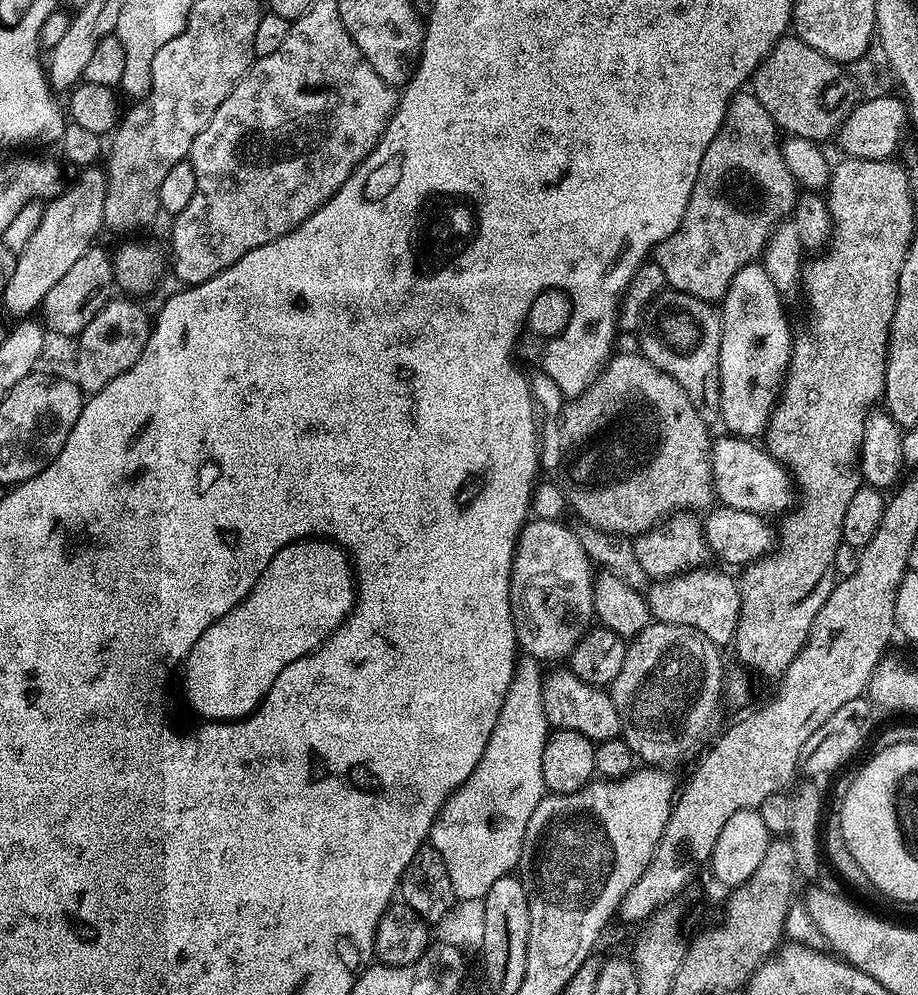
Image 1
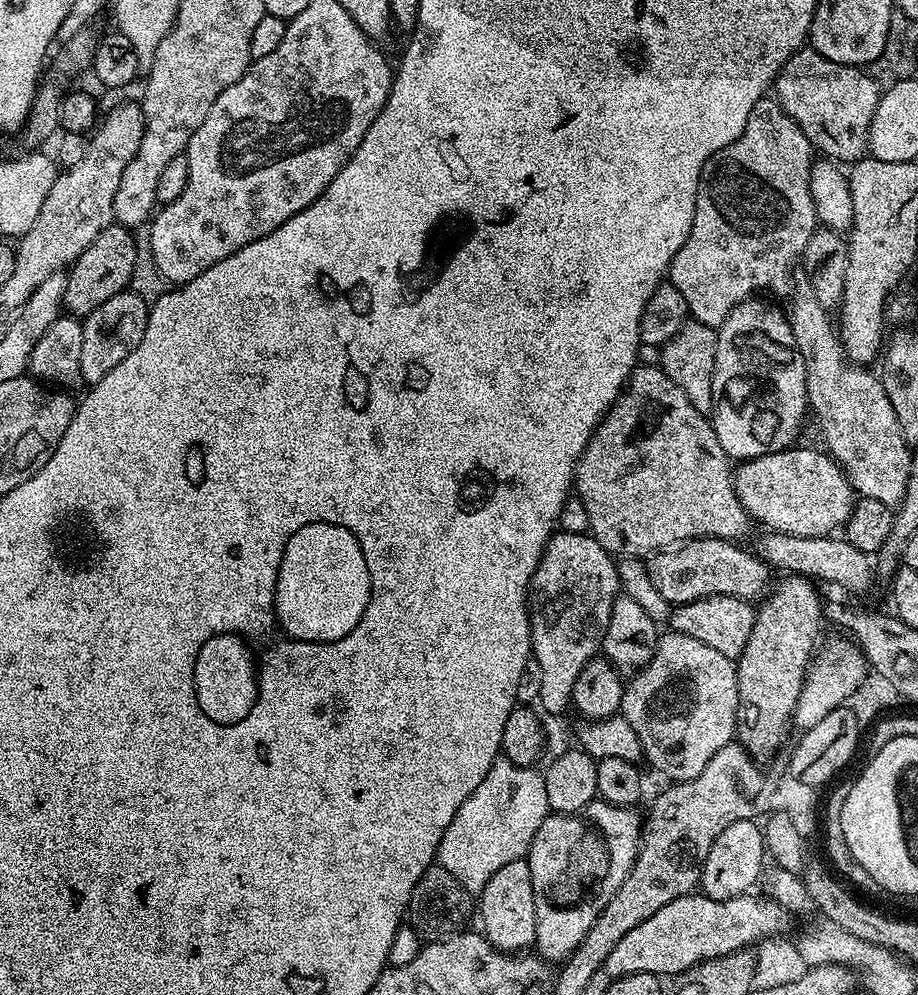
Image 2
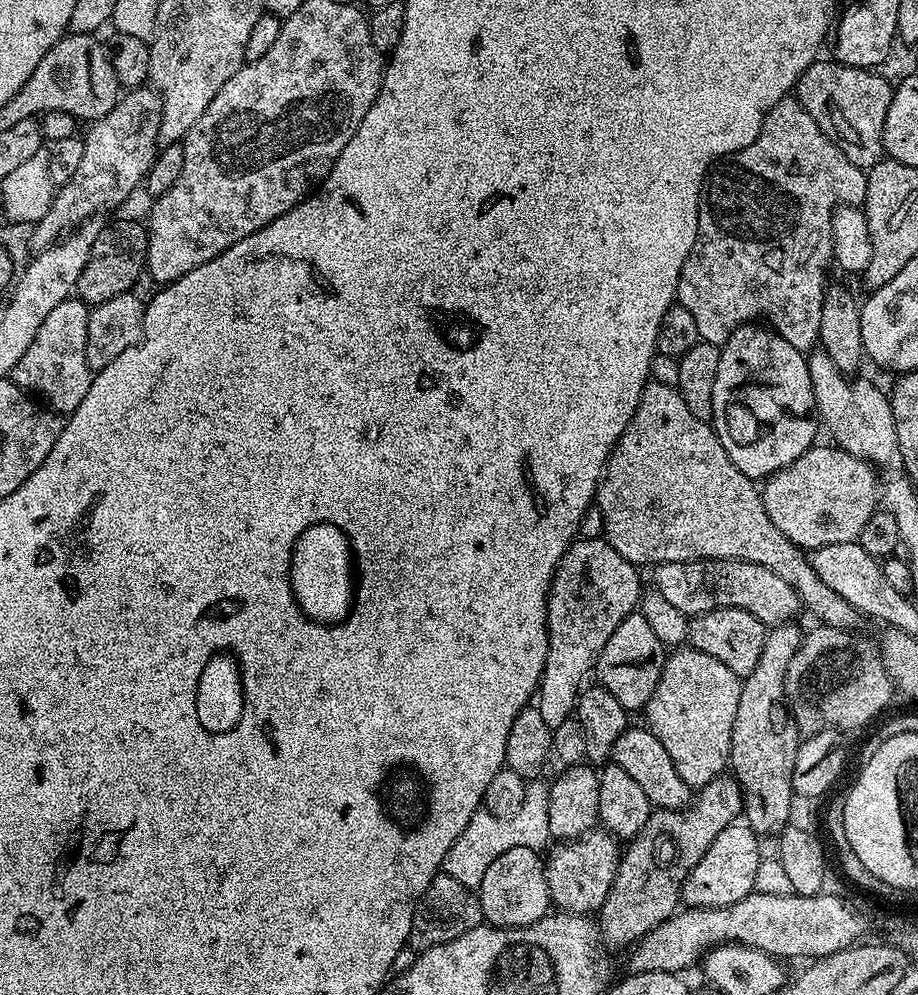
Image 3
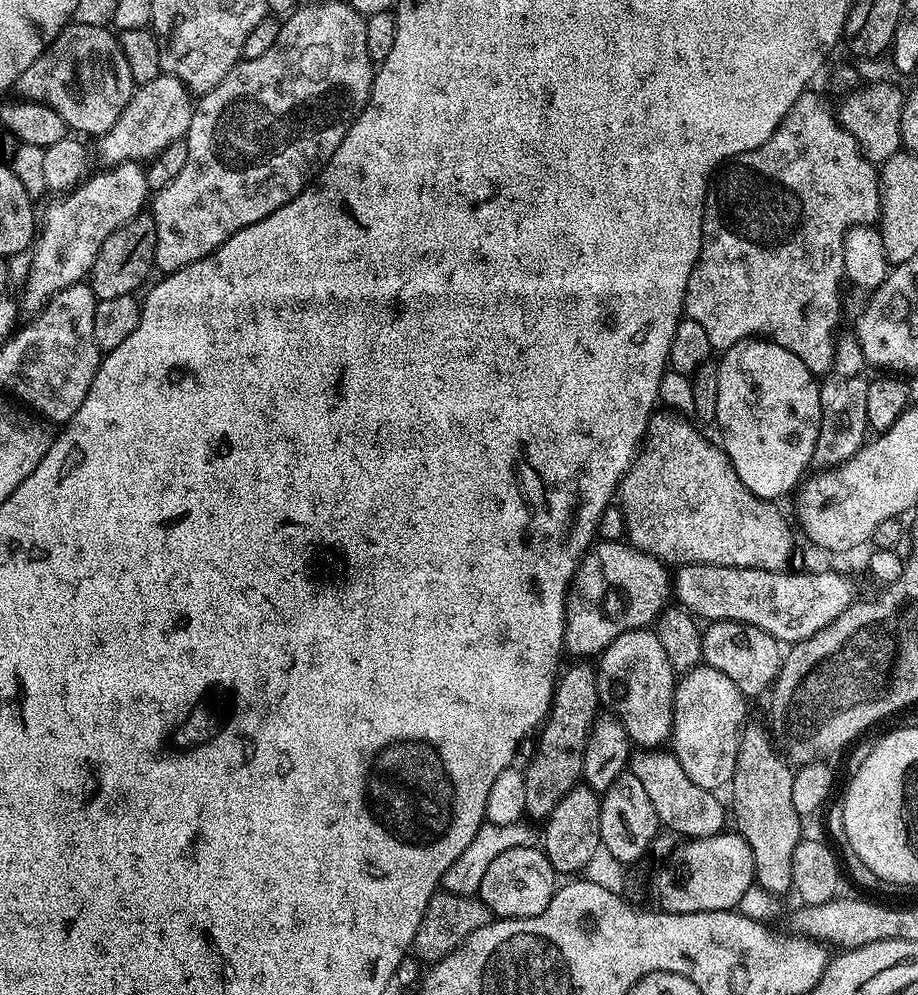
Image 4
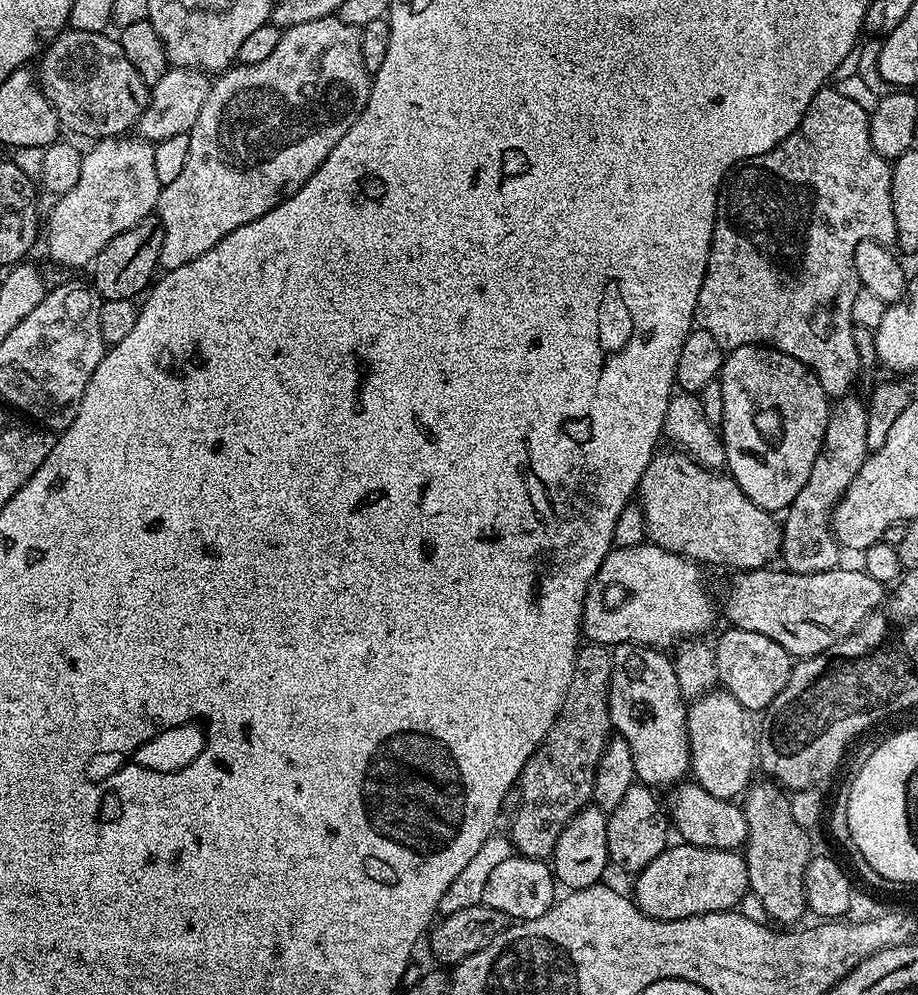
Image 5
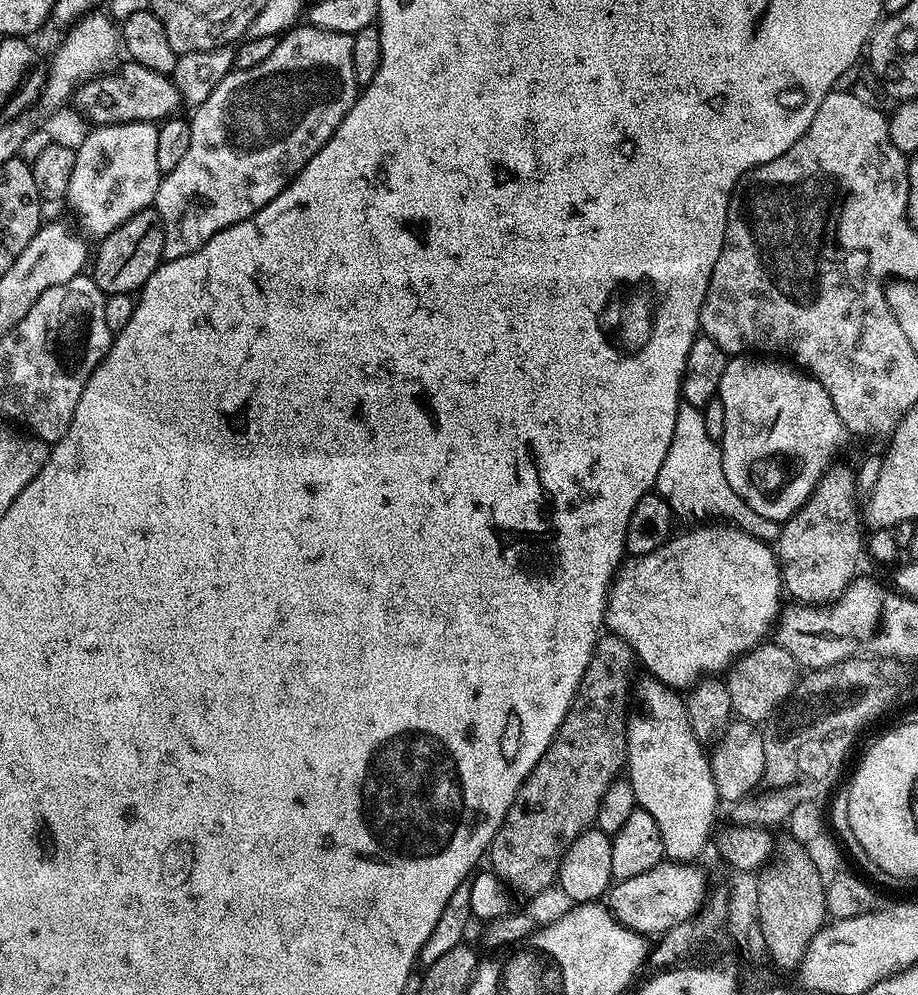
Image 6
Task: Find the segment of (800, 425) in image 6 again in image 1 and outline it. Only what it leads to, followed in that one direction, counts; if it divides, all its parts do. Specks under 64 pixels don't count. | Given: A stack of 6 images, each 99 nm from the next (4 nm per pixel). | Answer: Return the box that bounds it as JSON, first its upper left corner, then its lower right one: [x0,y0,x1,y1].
[719,263,792,438]

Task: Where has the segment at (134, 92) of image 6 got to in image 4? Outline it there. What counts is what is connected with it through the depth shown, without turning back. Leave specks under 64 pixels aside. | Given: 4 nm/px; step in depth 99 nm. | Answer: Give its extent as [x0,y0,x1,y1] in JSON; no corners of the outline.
[15,22,133,138]

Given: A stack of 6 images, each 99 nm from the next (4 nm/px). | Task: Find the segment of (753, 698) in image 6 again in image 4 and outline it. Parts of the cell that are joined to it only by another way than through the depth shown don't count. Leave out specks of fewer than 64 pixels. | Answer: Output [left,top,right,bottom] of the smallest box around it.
[702,620,782,698]

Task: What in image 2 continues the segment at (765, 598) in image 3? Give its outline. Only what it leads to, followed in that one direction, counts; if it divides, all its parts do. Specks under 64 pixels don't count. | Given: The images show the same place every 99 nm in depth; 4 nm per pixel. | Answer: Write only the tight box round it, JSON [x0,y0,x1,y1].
[646,538,770,605]

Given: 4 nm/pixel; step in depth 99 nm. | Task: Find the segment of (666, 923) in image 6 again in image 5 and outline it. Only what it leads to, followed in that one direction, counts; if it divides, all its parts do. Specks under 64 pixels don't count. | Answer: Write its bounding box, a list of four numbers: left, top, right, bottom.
[635,842,750,920]

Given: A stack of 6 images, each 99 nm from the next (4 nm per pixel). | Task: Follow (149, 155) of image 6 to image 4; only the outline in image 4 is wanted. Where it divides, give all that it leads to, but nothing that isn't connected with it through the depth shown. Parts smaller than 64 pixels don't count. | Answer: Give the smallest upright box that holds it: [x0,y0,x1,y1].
[22,162,150,314]

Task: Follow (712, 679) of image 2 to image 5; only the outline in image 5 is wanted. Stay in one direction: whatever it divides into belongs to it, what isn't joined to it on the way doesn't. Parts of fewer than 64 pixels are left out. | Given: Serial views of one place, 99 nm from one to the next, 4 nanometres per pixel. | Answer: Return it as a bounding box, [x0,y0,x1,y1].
[687,690,758,801]

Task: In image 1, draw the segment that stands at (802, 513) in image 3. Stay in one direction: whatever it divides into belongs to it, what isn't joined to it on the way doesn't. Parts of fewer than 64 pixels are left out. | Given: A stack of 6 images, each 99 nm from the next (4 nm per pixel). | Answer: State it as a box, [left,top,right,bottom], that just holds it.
[712,434,794,518]

